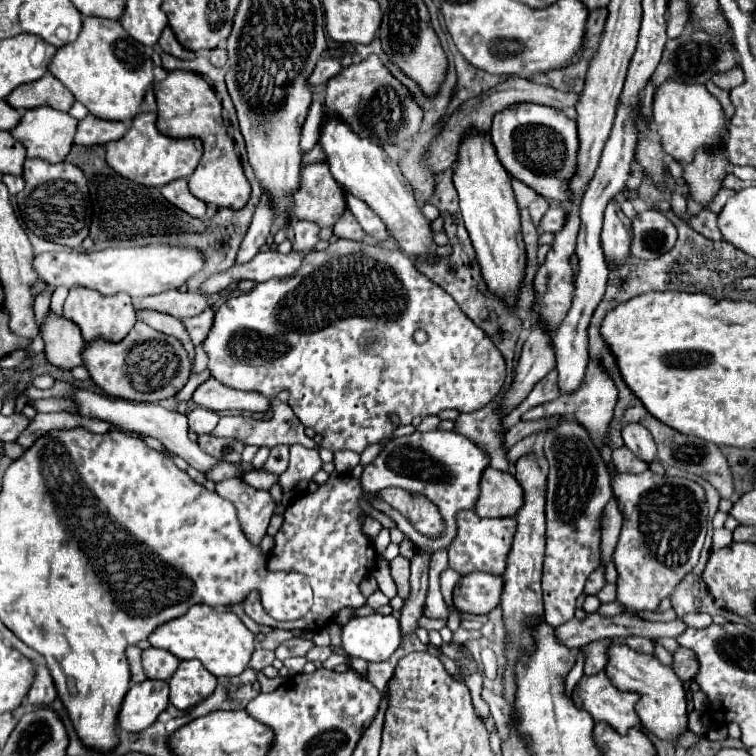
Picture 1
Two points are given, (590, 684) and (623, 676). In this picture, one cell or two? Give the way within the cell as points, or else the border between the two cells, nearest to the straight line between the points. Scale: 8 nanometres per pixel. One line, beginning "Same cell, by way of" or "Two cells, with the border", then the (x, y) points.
Two cells, with the border (605, 670), (612, 684), (617, 689), (631, 690), (639, 693), (640, 697), (635, 705), (635, 711), (639, 716), (641, 728)

